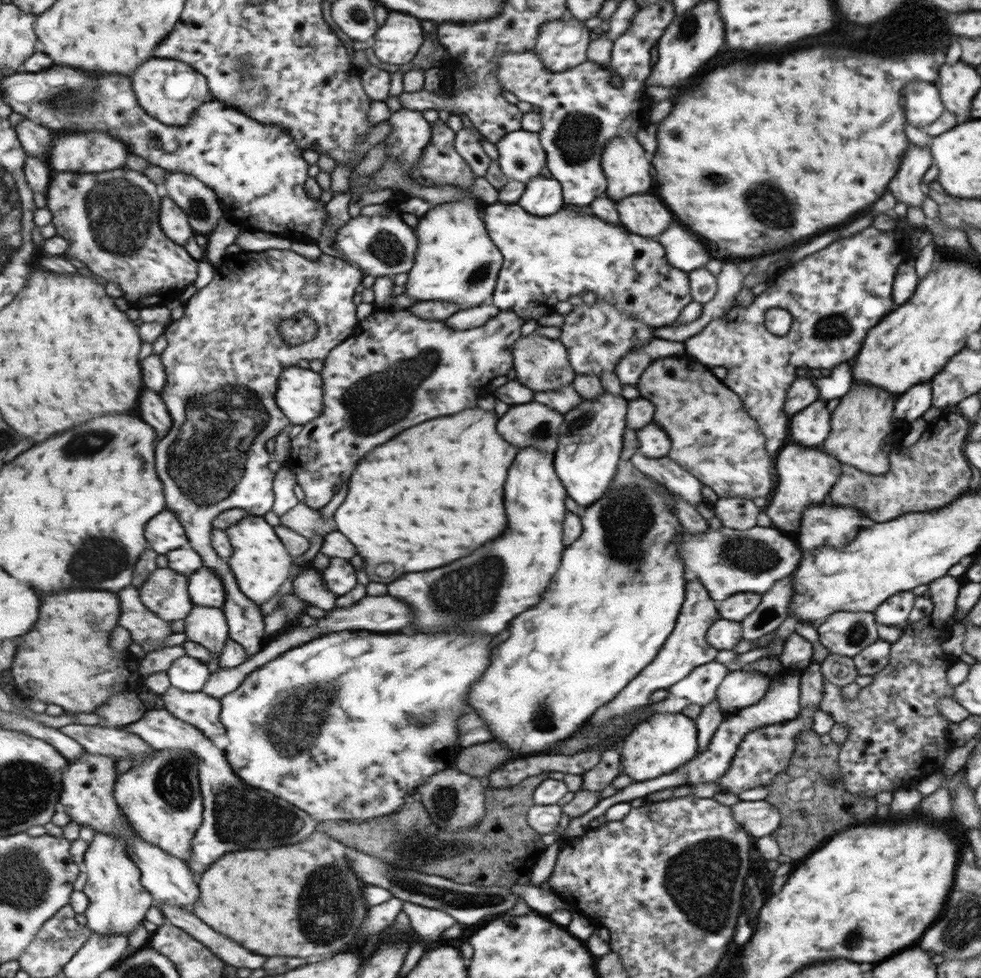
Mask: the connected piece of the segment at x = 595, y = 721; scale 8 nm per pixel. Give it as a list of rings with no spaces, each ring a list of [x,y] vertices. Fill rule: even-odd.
[[[697,579],[687,581],[685,585],[685,602],[682,602],[681,612],[678,612],[674,627],[669,636],[661,645],[659,652],[639,674],[632,678],[625,687],[607,704],[603,704],[589,719],[591,726],[605,726],[619,716],[626,716],[629,712],[635,712],[637,708],[647,706],[649,694],[655,690],[667,690],[678,680],[687,676],[693,668],[711,662],[716,658],[718,650],[707,642],[708,628],[719,619],[717,602],[713,600],[707,588]]]

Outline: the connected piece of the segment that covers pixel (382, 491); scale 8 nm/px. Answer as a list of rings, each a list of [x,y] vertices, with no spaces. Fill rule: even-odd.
[[[475,408],[475,410],[463,410],[455,416],[445,416],[445,418],[435,418],[435,420],[429,420],[425,424],[419,424],[415,428],[409,428],[405,430],[403,434],[399,434],[397,438],[393,438],[391,442],[379,446],[375,452],[371,452],[355,470],[355,474],[351,476],[351,482],[349,482],[349,496],[347,500],[343,502],[343,506],[336,510],[334,513],[334,519],[337,520],[337,526],[343,534],[347,534],[347,538],[357,546],[359,554],[365,558],[365,564],[367,564],[367,572],[369,572],[369,578],[373,582],[383,582],[383,584],[391,584],[395,582],[397,578],[401,578],[403,574],[407,572],[423,572],[423,570],[433,570],[433,568],[441,568],[441,566],[447,566],[459,558],[465,558],[465,556],[471,556],[477,548],[481,548],[481,544],[487,544],[495,538],[499,538],[505,528],[507,528],[507,512],[505,512],[505,480],[507,480],[507,470],[509,466],[513,464],[515,456],[519,454],[519,448],[511,446],[507,440],[503,440],[503,436],[499,436],[497,432],[497,416],[495,412],[487,412],[483,408]],[[381,564],[393,564],[395,566],[395,574],[389,576],[389,578],[381,578],[377,574],[377,568]]]

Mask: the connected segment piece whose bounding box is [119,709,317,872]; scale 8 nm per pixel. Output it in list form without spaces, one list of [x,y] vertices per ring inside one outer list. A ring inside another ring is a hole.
[[[165,709],[148,710],[146,717],[139,722],[119,727],[138,734],[156,751],[163,748],[181,748],[189,751],[199,759],[199,778],[204,798],[204,816],[202,828],[194,838],[192,857],[187,860],[194,872],[205,872],[213,862],[217,862],[227,852],[235,850],[267,850],[277,846],[289,846],[305,840],[311,832],[315,832],[317,822],[307,812],[297,808],[297,832],[295,832],[295,806],[287,804],[287,800],[279,800],[271,792],[255,790],[247,784],[235,771],[227,754],[217,748],[211,739],[197,726],[187,724],[175,718]],[[279,802],[281,802],[281,818],[279,818]]]

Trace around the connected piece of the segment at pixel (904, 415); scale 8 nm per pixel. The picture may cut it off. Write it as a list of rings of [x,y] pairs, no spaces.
[[[923,382],[923,384],[915,384],[915,388],[897,396],[892,415],[894,419],[901,418],[901,421],[908,424],[921,417],[929,406],[932,406],[931,388],[929,388],[929,382]]]

